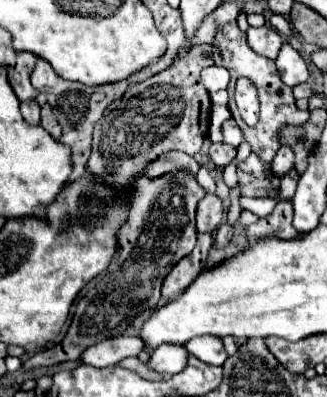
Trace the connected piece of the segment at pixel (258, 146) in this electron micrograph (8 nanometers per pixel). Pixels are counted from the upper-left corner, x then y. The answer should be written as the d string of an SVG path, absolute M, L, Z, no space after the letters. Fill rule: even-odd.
M235 21L223 25L221 29L217 29L215 33L215 41L211 43L213 45L213 61L215 65L219 67L225 67L229 73L231 73L231 81L229 81L229 109L231 109L232 118L235 119L235 123L241 127L243 131L243 139L251 145L251 151L263 161L263 163L271 163L275 153L279 151L281 143L279 143L279 131L283 125L303 125L307 123L309 119L309 111L299 111L295 107L295 97L293 97L293 91L291 87L283 85L277 69L275 69L275 63L271 59L265 59L261 55L257 55L255 51L249 49L247 45L247 39L245 39L245 33L237 27ZM239 77L247 77L255 83L257 87L257 95L259 95L259 101L261 101L261 115L259 115L259 123L249 127L242 119L237 109L237 105L234 99L235 95L235 81Z

